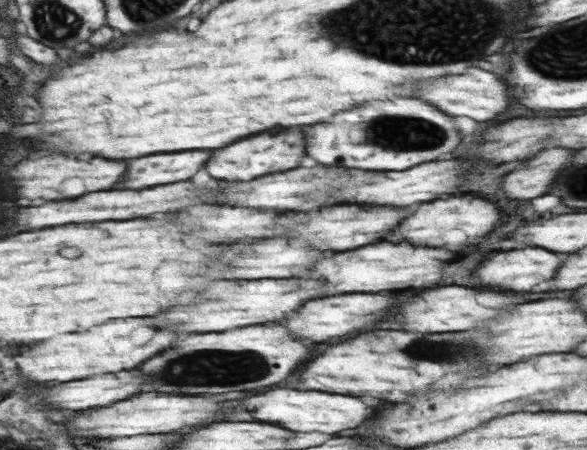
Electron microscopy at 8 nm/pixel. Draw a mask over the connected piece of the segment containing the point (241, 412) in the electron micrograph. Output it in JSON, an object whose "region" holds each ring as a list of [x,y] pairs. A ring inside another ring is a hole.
{"region":[[[276,388],[270,390],[266,394],[258,394],[252,396],[250,400],[244,398],[242,402],[236,402],[234,408],[234,416],[232,412],[226,414],[226,420],[232,422],[270,422],[270,424],[278,424],[284,426],[288,430],[294,432],[322,432],[322,434],[338,434],[342,430],[348,428],[356,428],[362,422],[370,420],[374,416],[374,408],[364,404],[360,398],[352,398],[352,396],[342,396],[342,394],[324,394],[318,390],[312,392],[304,392],[304,390],[288,390],[288,388]],[[250,408],[250,414],[248,414]]]}

